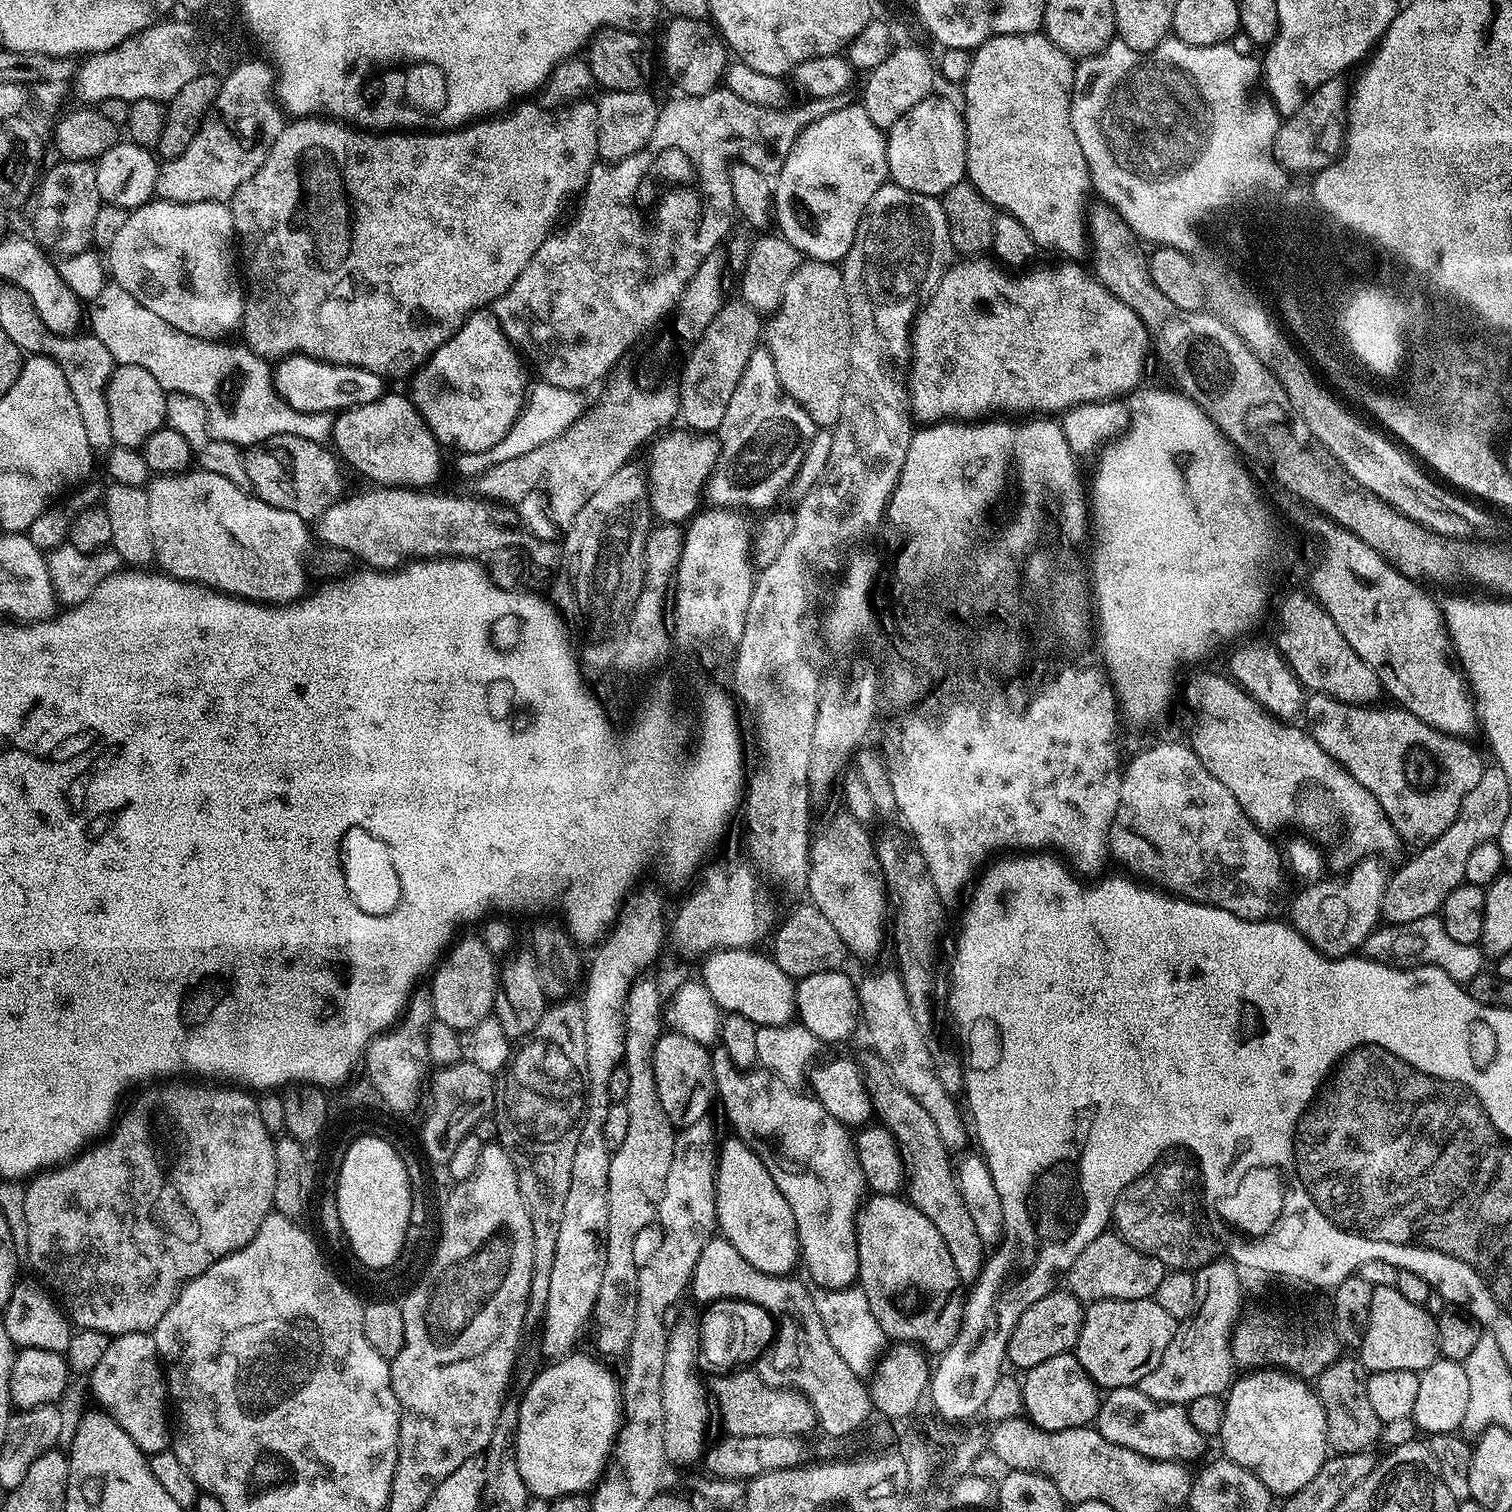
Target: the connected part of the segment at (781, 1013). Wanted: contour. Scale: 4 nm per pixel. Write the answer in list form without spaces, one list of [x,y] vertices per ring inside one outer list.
[[[722,948],[707,953],[704,969],[698,973],[699,979],[710,990],[710,998],[720,1008],[721,1013],[745,1016],[753,1024],[782,1026],[793,1023],[796,1016],[796,985],[776,965],[771,955],[764,956],[760,950],[752,948]]]

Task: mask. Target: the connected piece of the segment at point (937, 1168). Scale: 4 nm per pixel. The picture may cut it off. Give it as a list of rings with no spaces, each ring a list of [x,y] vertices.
[[[869,1054],[862,1060],[862,1075],[868,1097],[872,1100],[875,1119],[888,1129],[900,1151],[906,1177],[906,1199],[922,1210],[922,1214],[934,1222],[938,1234],[942,1234],[942,1242],[946,1242],[946,1250],[950,1250],[950,1258],[954,1258],[954,1270],[958,1270],[961,1285],[975,1284],[984,1268],[986,1242],[978,1234],[978,1226],[974,1226],[974,1221],[970,1219],[966,1202],[962,1202],[953,1161],[948,1161],[949,1145],[942,1142],[938,1126],[934,1126],[934,1118],[930,1118],[918,1101],[892,1077],[892,1071],[879,1056]]]

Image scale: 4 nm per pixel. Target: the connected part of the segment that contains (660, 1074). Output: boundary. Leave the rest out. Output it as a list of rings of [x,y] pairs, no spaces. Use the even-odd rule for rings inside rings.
[[[665,1031],[654,1046],[652,1066],[658,1102],[662,1102],[666,1118],[670,1118],[677,1129],[686,1129],[709,1115],[708,1107],[714,1104],[716,1083],[712,1077],[712,1053],[705,1045],[677,1032]]]

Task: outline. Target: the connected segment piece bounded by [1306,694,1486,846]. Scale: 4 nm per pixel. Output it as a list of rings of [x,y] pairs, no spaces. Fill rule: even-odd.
[[[1312,694],[1306,700],[1307,727],[1318,746],[1322,746],[1330,758],[1337,760],[1377,800],[1397,837],[1401,836],[1406,843],[1415,846],[1428,844],[1442,835],[1450,822],[1454,822],[1462,806],[1462,798],[1466,798],[1466,794],[1474,790],[1478,778],[1482,778],[1486,760],[1480,757],[1471,739],[1439,732],[1404,708],[1370,707],[1363,703],[1348,704],[1332,696]]]

